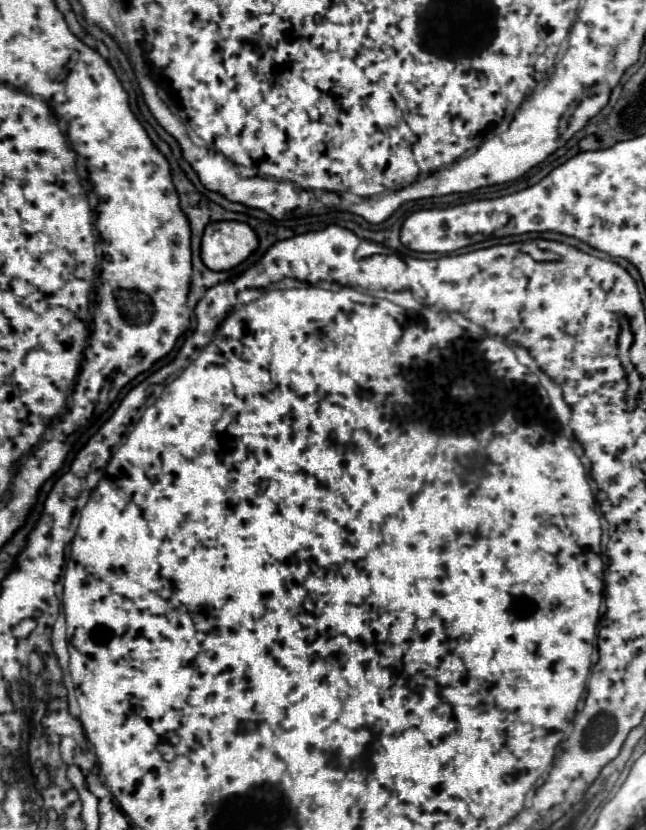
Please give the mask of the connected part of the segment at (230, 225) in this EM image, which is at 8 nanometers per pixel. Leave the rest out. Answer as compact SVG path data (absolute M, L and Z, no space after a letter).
M216 221L202 237L202 261L212 271L230 271L258 247L258 235L248 223Z

